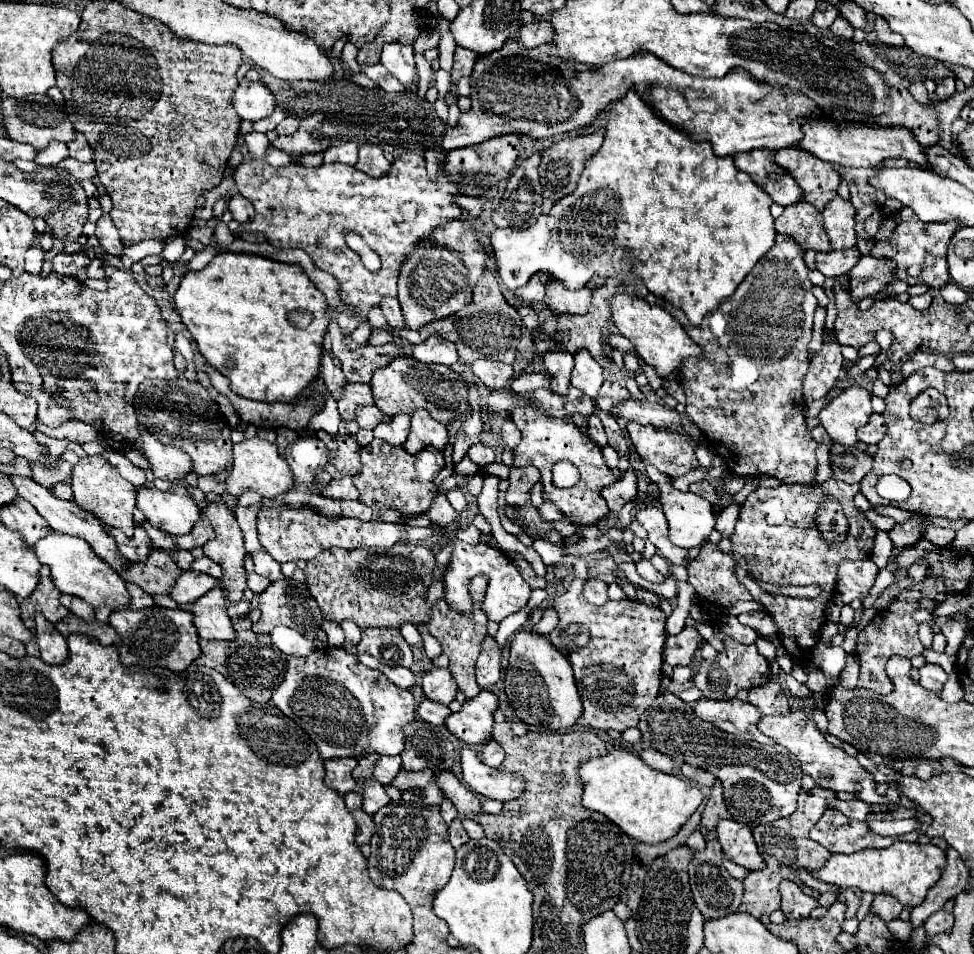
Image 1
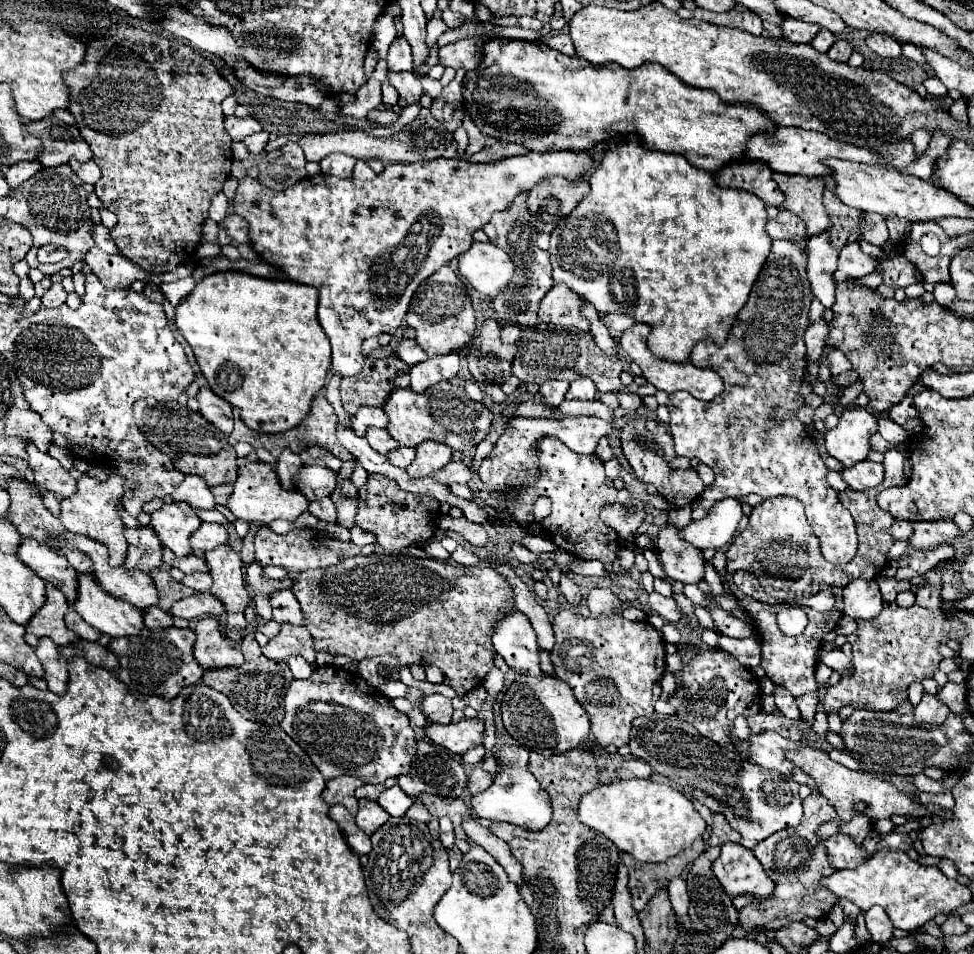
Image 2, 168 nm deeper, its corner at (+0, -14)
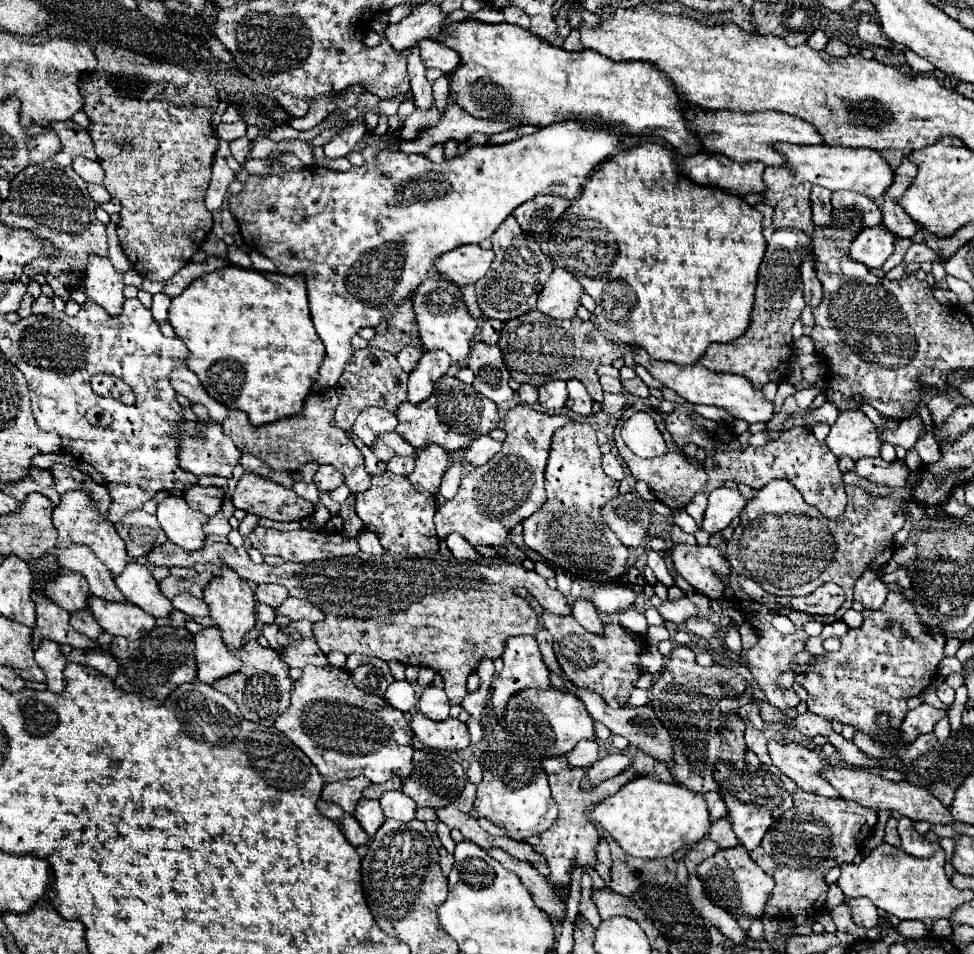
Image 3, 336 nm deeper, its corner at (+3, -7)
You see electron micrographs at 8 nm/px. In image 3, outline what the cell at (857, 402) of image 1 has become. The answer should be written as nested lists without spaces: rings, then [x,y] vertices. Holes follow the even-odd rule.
[[[844,411],[832,425],[826,437],[828,449],[836,457],[852,457],[854,461],[862,457],[880,457],[882,441],[874,423],[860,411]]]

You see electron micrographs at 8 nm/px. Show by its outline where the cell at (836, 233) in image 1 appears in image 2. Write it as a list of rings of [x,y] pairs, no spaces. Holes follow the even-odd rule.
[[[829,230],[811,236],[807,242],[807,256],[809,256],[807,274],[811,290],[825,308],[831,308],[835,302],[835,282],[831,276],[837,268],[837,254],[839,248],[831,246]]]

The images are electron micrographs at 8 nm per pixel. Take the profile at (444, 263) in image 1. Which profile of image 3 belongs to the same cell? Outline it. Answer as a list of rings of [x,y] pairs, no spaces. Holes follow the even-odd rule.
[[[434,273],[414,291],[412,303],[416,309],[422,347],[426,351],[434,351],[434,349],[446,351],[454,363],[464,361],[470,353],[470,341],[478,329],[478,323],[468,315],[460,289],[454,283],[448,283],[448,279]]]

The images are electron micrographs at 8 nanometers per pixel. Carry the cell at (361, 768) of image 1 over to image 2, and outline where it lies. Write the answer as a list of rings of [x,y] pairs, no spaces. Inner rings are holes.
[[[363,784],[355,794],[357,794],[357,798],[377,800],[377,796],[379,796],[383,790],[385,790],[385,786],[383,786],[383,784],[379,784],[379,786],[375,786],[375,784]]]

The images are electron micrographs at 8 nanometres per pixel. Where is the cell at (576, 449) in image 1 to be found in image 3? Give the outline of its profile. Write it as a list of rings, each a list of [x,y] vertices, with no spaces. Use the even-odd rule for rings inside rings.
[[[572,421],[554,433],[552,451],[546,465],[546,495],[548,501],[544,503],[544,507],[522,521],[526,547],[540,553],[550,565],[568,571],[570,575],[580,579],[588,579],[594,583],[610,583],[624,577],[628,571],[628,549],[606,527],[600,515],[600,509],[618,495],[618,481],[610,479],[602,471],[602,453],[598,449],[596,433],[586,421]]]

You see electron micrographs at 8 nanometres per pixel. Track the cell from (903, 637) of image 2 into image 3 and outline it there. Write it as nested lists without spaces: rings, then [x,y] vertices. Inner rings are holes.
[[[898,591],[888,593],[888,613],[884,607],[876,611],[864,609],[862,627],[848,629],[840,639],[840,651],[818,655],[794,677],[794,681],[808,691],[808,711],[852,725],[884,745],[896,743],[900,723],[908,711],[906,701],[920,695],[938,675],[938,663],[944,659],[946,641],[942,635],[928,635],[912,605],[906,599],[894,603],[898,601],[896,597]],[[878,715],[888,715],[888,731],[878,727]]]

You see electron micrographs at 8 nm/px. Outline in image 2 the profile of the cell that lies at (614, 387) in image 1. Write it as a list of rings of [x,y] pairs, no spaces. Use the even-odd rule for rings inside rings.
[[[623,391],[618,393],[618,400],[620,407],[625,410],[636,410],[643,402],[639,395]]]

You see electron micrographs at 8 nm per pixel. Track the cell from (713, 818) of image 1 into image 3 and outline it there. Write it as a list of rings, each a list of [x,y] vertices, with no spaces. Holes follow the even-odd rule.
[[[718,819],[716,823],[712,823],[708,837],[712,841],[716,841],[720,845],[720,849],[730,849],[730,847],[740,845],[734,831],[732,831],[732,827],[730,827],[730,823],[728,823],[728,819]]]

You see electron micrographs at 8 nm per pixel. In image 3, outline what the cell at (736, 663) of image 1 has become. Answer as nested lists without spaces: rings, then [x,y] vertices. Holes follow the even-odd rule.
[[[678,645],[674,647],[674,651],[668,655],[664,671],[656,677],[650,695],[648,695],[648,705],[654,707],[656,717],[662,721],[664,727],[668,727],[672,739],[674,739],[674,763],[668,765],[668,771],[672,775],[672,779],[696,793],[710,793],[710,791],[718,791],[718,783],[714,779],[714,765],[718,763],[718,759],[730,759],[732,763],[738,765],[738,769],[744,769],[742,757],[746,751],[746,743],[744,743],[744,721],[738,717],[738,713],[720,713],[718,709],[718,701],[724,697],[722,695],[722,687],[720,683],[728,683],[736,693],[744,693],[746,689],[746,681],[740,675],[738,667],[724,667],[724,665],[710,665],[710,667],[700,667],[694,659],[694,651],[690,647]],[[722,715],[728,723],[728,729],[720,727],[722,725]]]

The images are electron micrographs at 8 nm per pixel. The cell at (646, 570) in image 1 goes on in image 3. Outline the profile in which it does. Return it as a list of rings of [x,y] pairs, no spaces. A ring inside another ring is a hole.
[[[682,597],[678,601],[664,601],[658,611],[666,621],[672,621],[676,625],[684,623],[690,617],[700,617],[698,609],[692,605],[692,601],[688,597]]]

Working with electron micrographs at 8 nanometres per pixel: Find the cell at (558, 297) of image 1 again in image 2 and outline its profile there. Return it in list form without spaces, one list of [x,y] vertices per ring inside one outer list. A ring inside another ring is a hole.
[[[557,284],[553,286],[539,306],[539,320],[547,324],[577,328],[577,330],[589,330],[589,320],[581,316],[581,298],[573,294],[567,286]]]

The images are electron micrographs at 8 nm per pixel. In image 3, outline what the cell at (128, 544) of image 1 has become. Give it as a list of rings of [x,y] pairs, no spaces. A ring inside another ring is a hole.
[[[132,511],[124,515],[116,523],[116,531],[124,539],[130,559],[140,559],[150,549],[158,547],[158,543],[166,541],[156,515],[150,515],[146,511]]]

